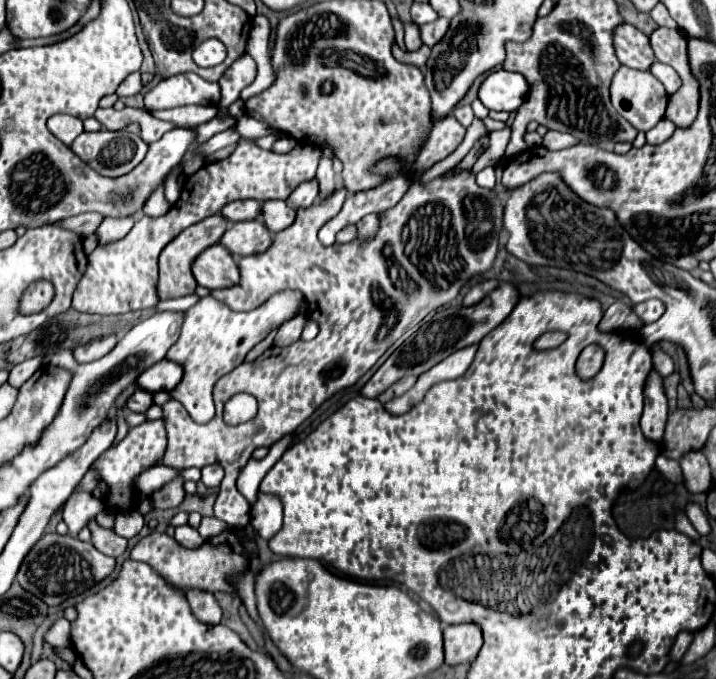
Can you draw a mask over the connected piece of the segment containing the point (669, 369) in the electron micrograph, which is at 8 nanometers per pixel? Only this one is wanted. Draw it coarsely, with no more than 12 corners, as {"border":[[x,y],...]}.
{"border":[[657,352],[653,362],[661,376],[675,370],[673,360],[663,352]]}

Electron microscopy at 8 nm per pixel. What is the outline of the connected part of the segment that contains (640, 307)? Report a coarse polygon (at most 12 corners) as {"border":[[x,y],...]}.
{"border":[[659,300],[633,304],[641,320],[659,320],[665,308]]}

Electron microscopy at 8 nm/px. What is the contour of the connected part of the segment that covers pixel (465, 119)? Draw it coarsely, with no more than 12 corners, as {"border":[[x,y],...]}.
{"border":[[457,106],[453,116],[461,126],[469,126],[473,120],[471,106]]}

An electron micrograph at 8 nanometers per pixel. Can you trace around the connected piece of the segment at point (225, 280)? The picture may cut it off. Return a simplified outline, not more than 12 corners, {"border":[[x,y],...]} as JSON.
{"border":[[221,244],[201,252],[193,276],[209,290],[239,284],[239,268]]}

